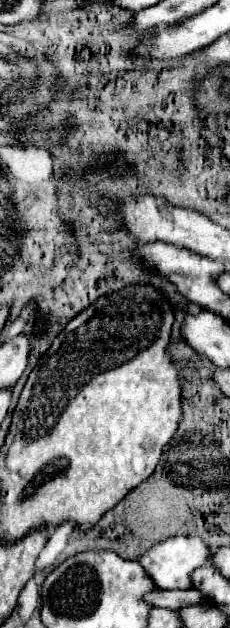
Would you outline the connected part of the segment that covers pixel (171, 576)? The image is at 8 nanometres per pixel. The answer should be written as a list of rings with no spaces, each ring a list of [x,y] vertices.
[[[174,536],[154,544],[138,562],[152,578],[154,586],[162,590],[188,588],[188,574],[196,566],[208,562],[208,546],[196,536]]]

